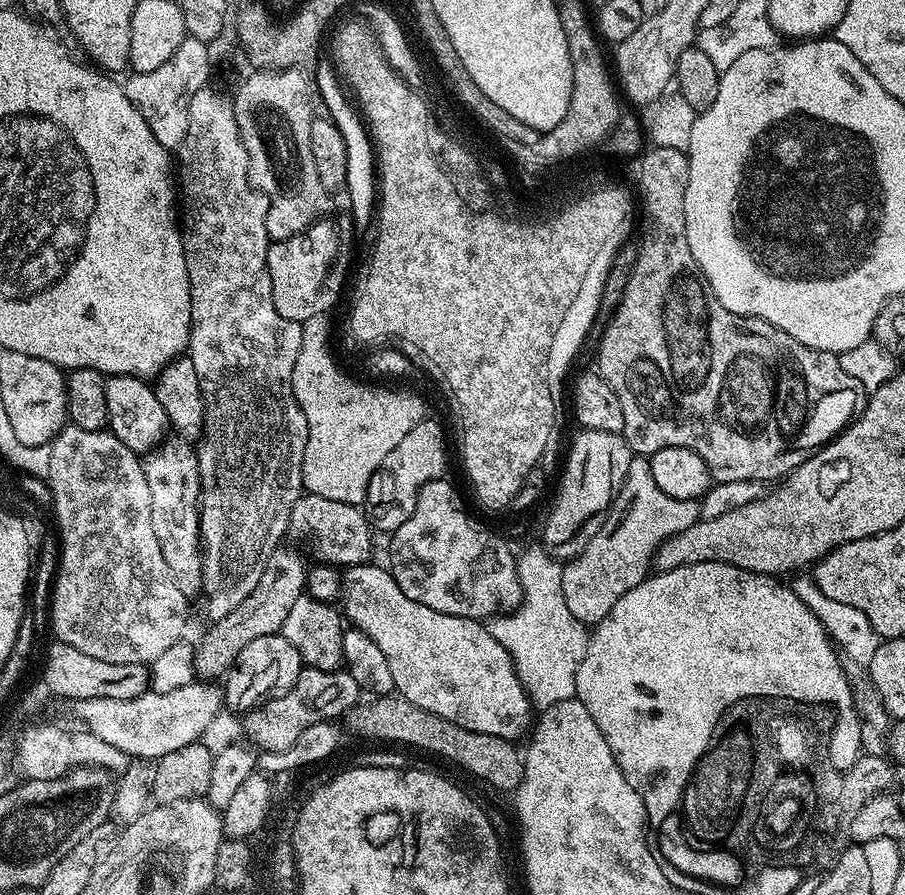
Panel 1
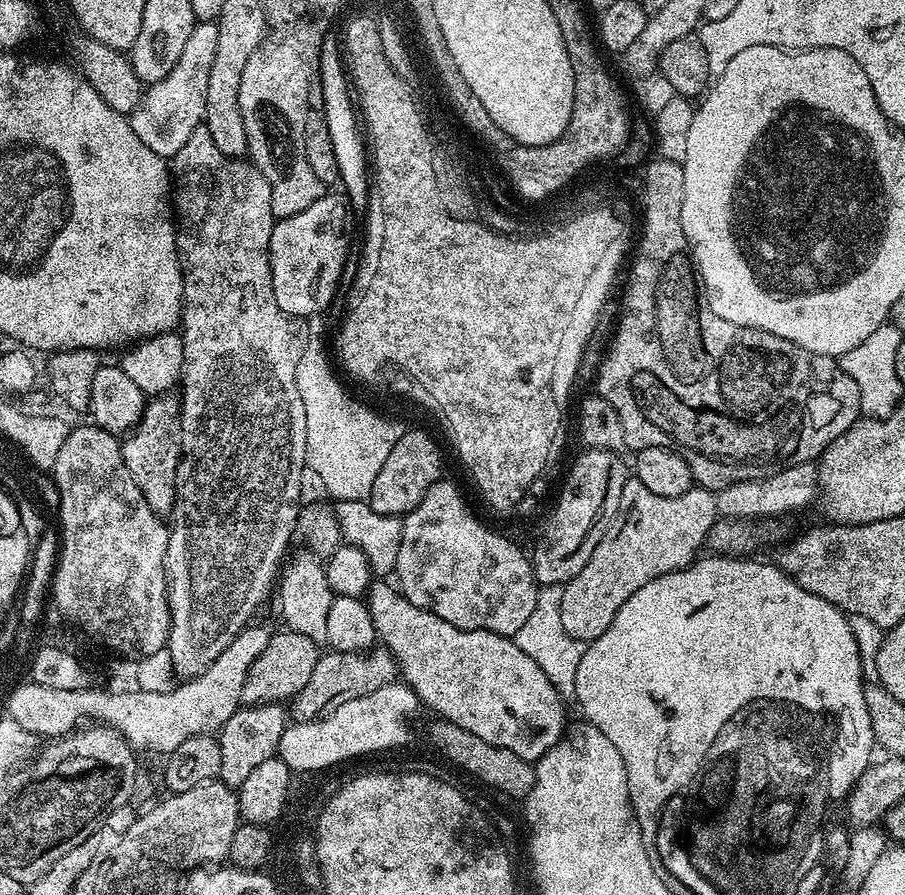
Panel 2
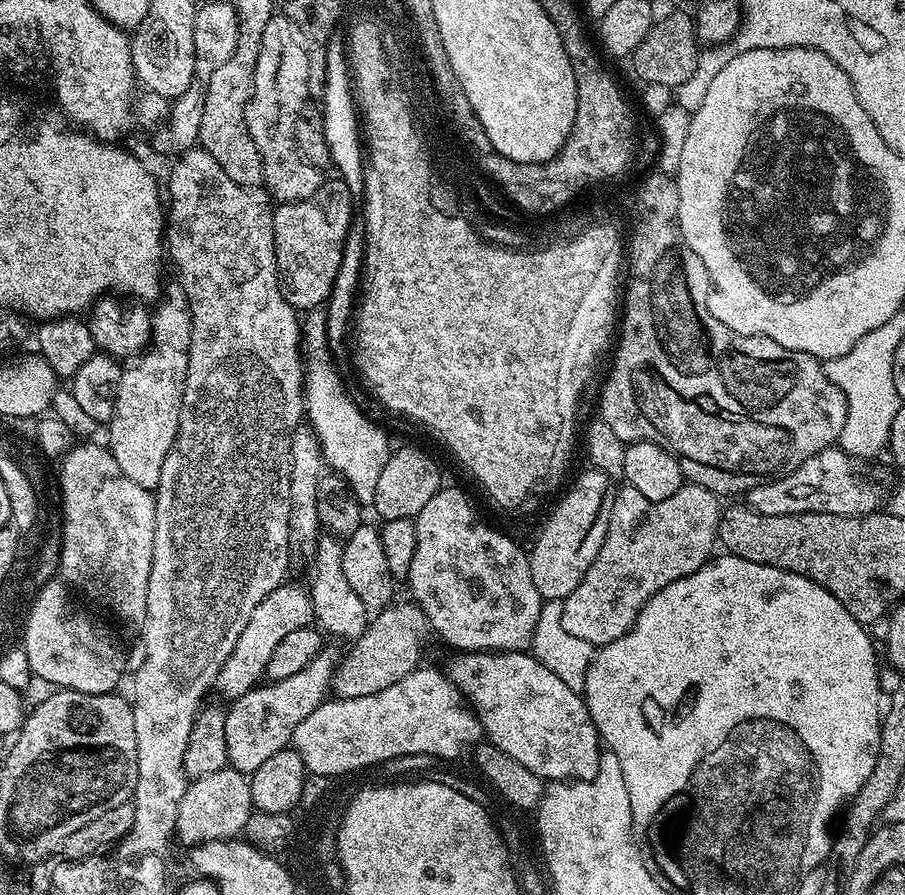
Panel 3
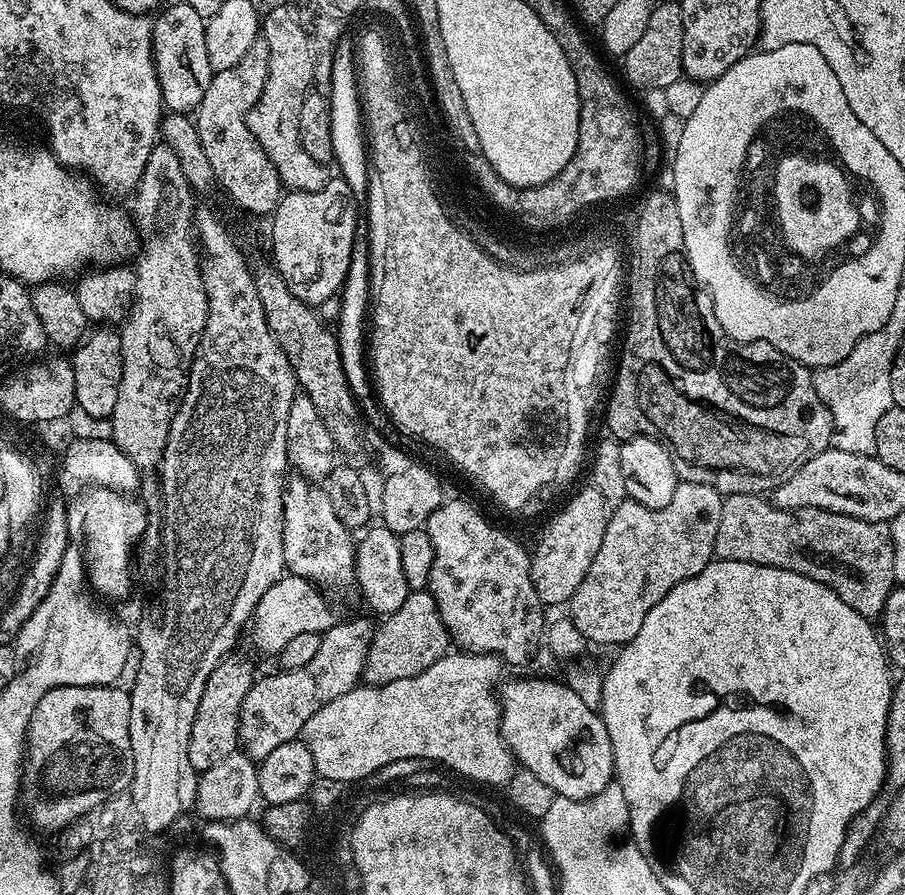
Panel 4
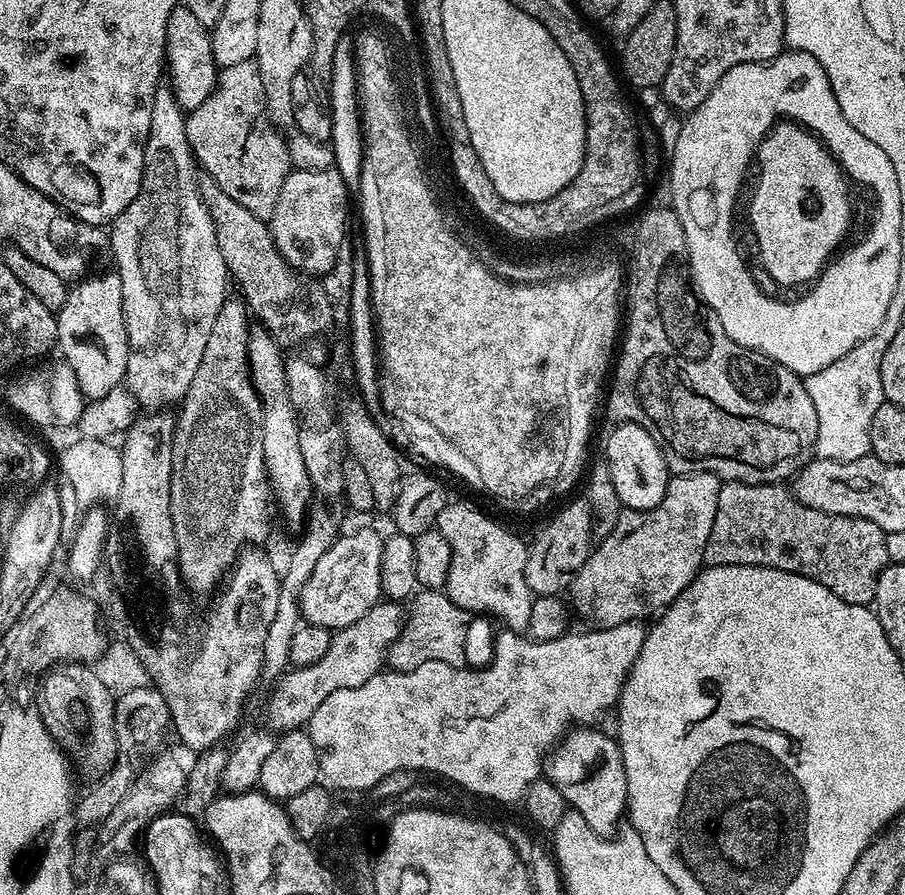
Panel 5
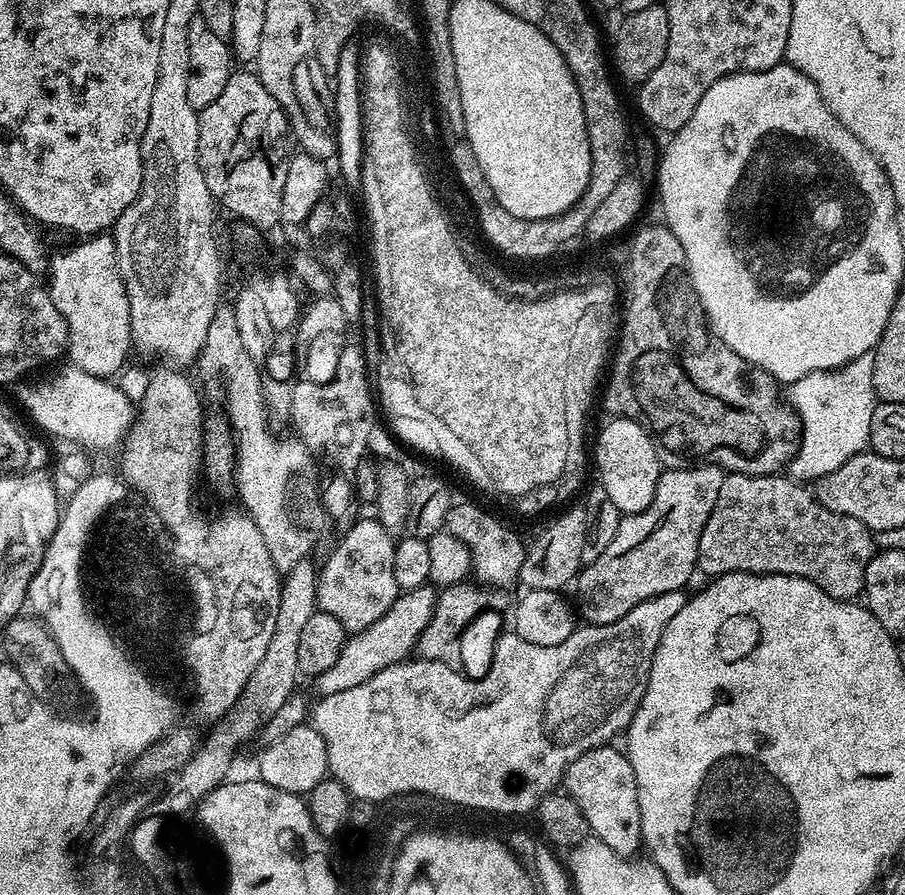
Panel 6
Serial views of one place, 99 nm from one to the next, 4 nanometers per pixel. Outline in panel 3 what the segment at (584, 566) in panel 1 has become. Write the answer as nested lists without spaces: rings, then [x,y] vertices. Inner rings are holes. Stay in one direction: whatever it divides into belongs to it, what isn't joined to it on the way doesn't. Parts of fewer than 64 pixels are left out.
[[[691,482],[662,502],[650,502],[633,488],[617,487],[602,550],[590,562],[590,570],[586,570],[586,578],[574,594],[562,602],[562,630],[594,646],[622,638],[651,596],[708,563],[713,555],[712,543],[718,540],[721,511],[716,493]]]

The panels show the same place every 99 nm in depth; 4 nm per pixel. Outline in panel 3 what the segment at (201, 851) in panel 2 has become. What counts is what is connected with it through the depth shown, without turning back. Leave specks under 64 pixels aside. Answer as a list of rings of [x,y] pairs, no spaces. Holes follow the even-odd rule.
[[[231,766],[214,770],[206,778],[198,778],[187,785],[178,806],[176,826],[182,843],[189,846],[206,844],[210,840],[231,840],[243,833],[252,807],[252,785],[249,777]]]

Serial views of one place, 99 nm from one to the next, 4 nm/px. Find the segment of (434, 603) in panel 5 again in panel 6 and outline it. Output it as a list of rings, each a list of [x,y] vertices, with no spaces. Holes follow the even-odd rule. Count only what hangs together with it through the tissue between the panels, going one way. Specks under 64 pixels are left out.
[[[463,582],[445,587],[437,595],[436,605],[426,630],[420,632],[414,649],[415,655],[421,660],[442,662],[442,666],[460,670],[462,659],[459,639],[462,638],[463,631],[470,626],[470,622],[474,622],[480,612],[504,610],[508,604],[508,600],[504,596],[507,595],[503,591],[493,590],[476,582]]]

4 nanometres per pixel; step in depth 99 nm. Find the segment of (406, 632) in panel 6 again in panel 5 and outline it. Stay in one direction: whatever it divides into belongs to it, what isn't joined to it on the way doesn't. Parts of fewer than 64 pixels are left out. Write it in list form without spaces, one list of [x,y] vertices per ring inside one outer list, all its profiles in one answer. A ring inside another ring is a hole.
[[[384,598],[367,610],[366,614],[358,621],[333,631],[330,650],[326,650],[326,654],[322,654],[322,658],[318,658],[318,662],[305,668],[292,668],[284,672],[275,683],[274,687],[276,688],[270,696],[264,712],[265,727],[276,734],[303,729],[314,714],[314,710],[318,710],[318,706],[322,706],[322,702],[326,702],[326,698],[330,698],[330,694],[334,694],[334,690],[354,690],[354,686],[362,686],[366,682],[370,682],[370,678],[374,678],[385,667],[388,648],[398,638],[404,625],[405,615],[405,609],[397,601]]]

